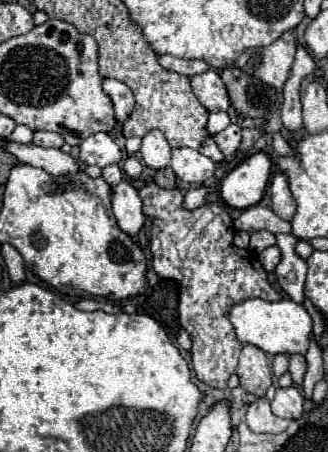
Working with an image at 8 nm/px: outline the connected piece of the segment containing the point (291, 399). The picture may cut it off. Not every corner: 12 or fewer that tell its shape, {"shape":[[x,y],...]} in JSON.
{"shape":[[298,386],[278,388],[272,412],[300,418],[304,398]]}

